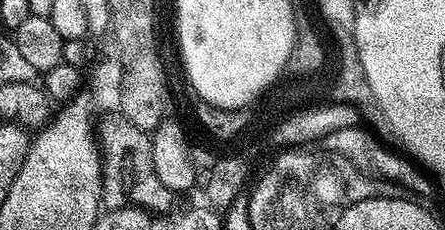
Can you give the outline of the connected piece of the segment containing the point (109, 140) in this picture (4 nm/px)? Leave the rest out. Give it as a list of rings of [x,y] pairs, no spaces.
[[[113,112],[109,118],[99,119],[98,141],[100,144],[100,163],[102,164],[102,202],[109,210],[124,206],[140,207],[145,212],[168,210],[172,206],[173,191],[158,180],[152,159],[152,139],[149,131],[134,128],[119,113]]]

